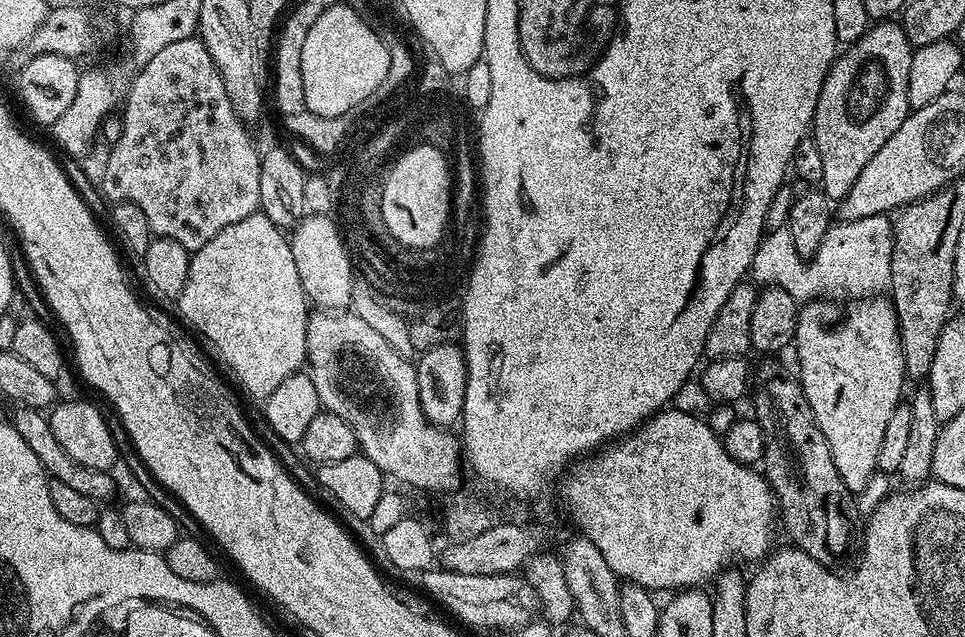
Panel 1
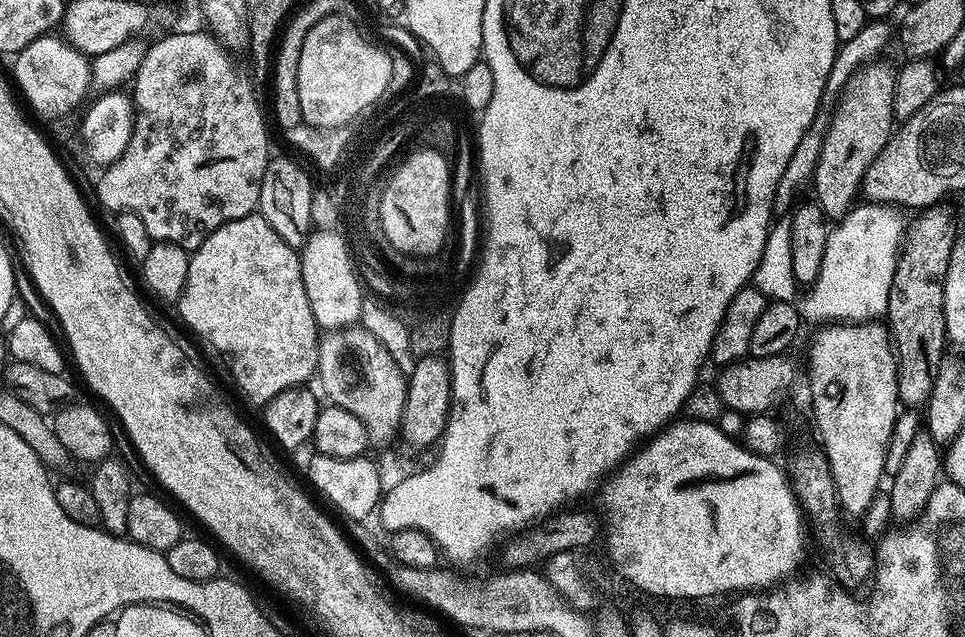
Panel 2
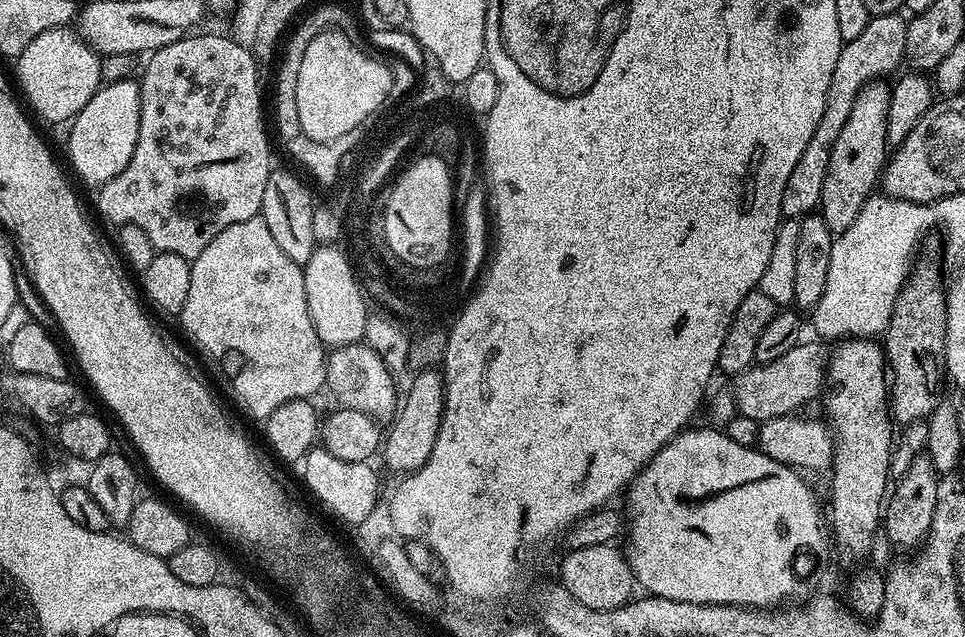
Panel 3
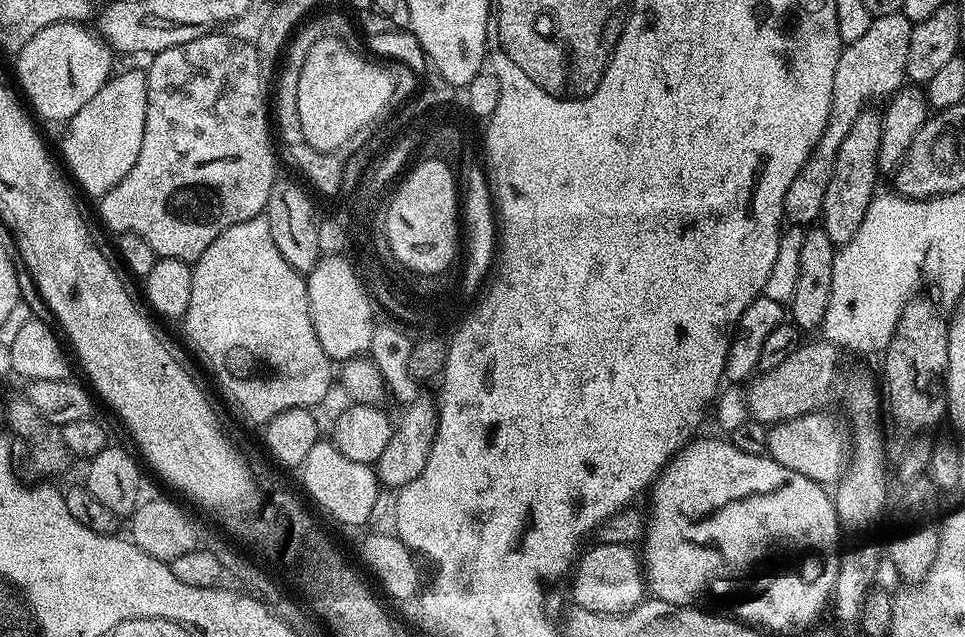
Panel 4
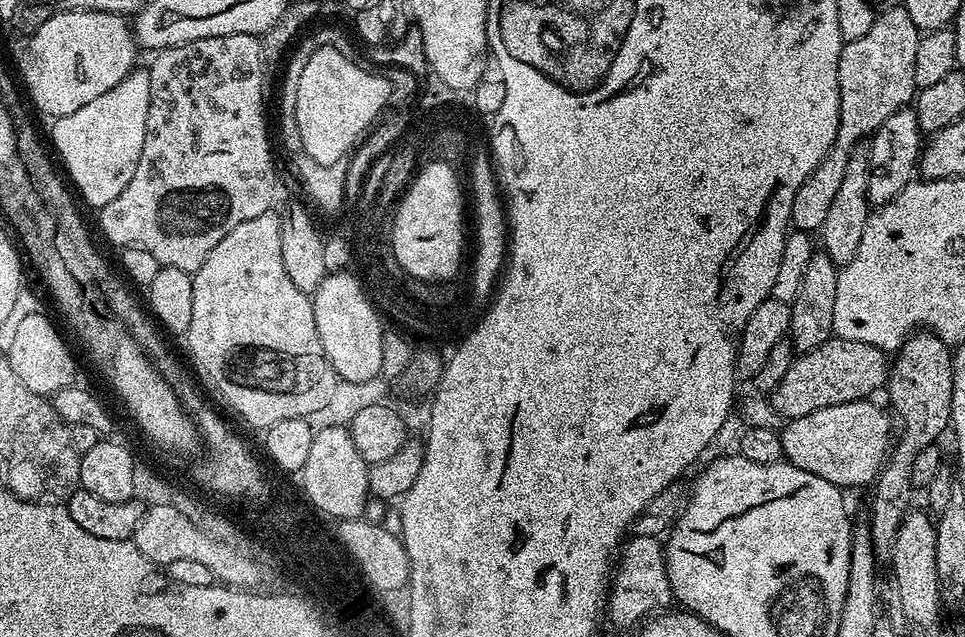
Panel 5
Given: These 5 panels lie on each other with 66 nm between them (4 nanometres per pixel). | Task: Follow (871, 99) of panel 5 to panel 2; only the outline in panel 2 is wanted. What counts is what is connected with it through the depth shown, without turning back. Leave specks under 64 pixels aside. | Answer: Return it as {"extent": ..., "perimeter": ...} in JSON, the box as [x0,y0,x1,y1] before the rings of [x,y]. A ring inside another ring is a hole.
{"extent":[772,19,893,217],"perimeter":[[[873,19],[871,22],[865,24],[862,30],[858,30],[858,34],[854,34],[854,38],[843,41],[843,43],[837,47],[834,66],[826,78],[826,86],[824,87],[818,114],[814,114],[814,122],[810,122],[810,130],[806,130],[806,134],[802,134],[802,142],[798,142],[798,147],[794,150],[794,154],[786,166],[784,176],[780,179],[776,187],[776,200],[772,203],[772,211],[777,217],[787,217],[789,213],[793,211],[794,205],[797,203],[796,195],[799,194],[800,187],[803,186],[804,180],[811,181],[813,179],[816,171],[816,164],[820,161],[820,155],[822,154],[826,130],[832,121],[832,114],[829,109],[835,105],[840,92],[844,89],[845,82],[847,82],[862,65],[877,59],[877,57],[883,53],[880,51],[887,46],[888,39],[890,39],[891,36],[893,39],[893,29],[891,32],[884,24],[887,23],[885,23],[883,19]]]}

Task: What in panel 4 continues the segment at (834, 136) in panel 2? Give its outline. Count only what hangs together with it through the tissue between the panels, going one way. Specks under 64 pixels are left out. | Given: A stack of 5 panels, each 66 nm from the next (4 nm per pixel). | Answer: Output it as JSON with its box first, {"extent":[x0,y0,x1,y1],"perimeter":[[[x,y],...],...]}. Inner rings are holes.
{"extent":[820,110,880,246],"perimeter":[[[866,110],[850,126],[850,134],[842,138],[842,146],[838,150],[838,162],[834,162],[834,174],[830,178],[830,186],[826,186],[826,198],[822,202],[820,220],[824,233],[830,242],[837,246],[850,242],[854,234],[858,234],[858,226],[862,226],[862,218],[866,218],[866,210],[873,196],[877,195],[876,176],[878,177],[878,146],[880,145],[880,116]]]}

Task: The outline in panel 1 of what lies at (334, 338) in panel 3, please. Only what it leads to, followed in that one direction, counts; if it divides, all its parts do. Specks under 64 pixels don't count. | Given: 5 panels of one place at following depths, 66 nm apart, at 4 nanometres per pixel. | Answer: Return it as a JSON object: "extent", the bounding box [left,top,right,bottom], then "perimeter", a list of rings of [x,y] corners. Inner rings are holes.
{"extent":[290,215,354,310],"perimeter":[[[305,215],[291,229],[290,243],[294,254],[294,266],[298,266],[298,278],[309,301],[329,310],[347,309],[351,305],[354,260],[335,219],[330,216]]]}

